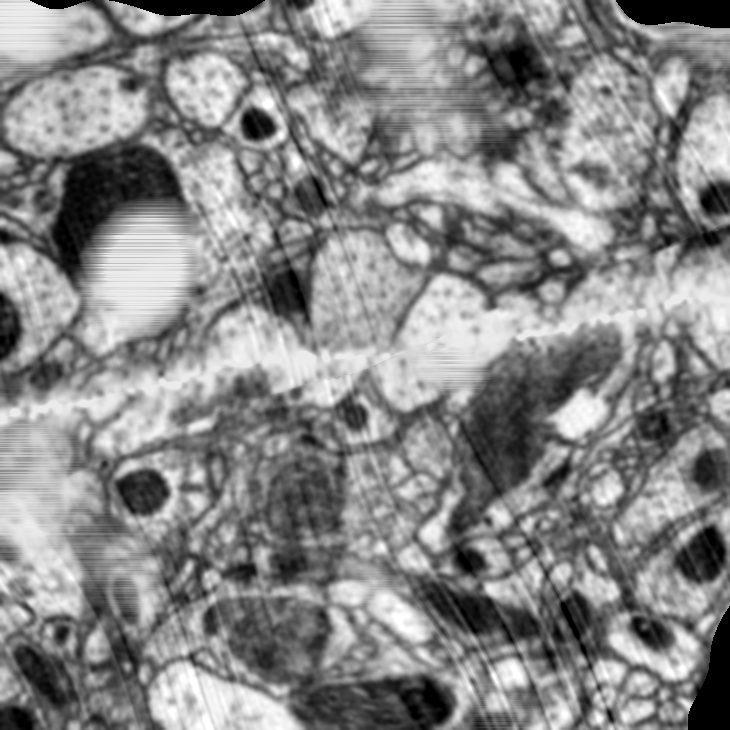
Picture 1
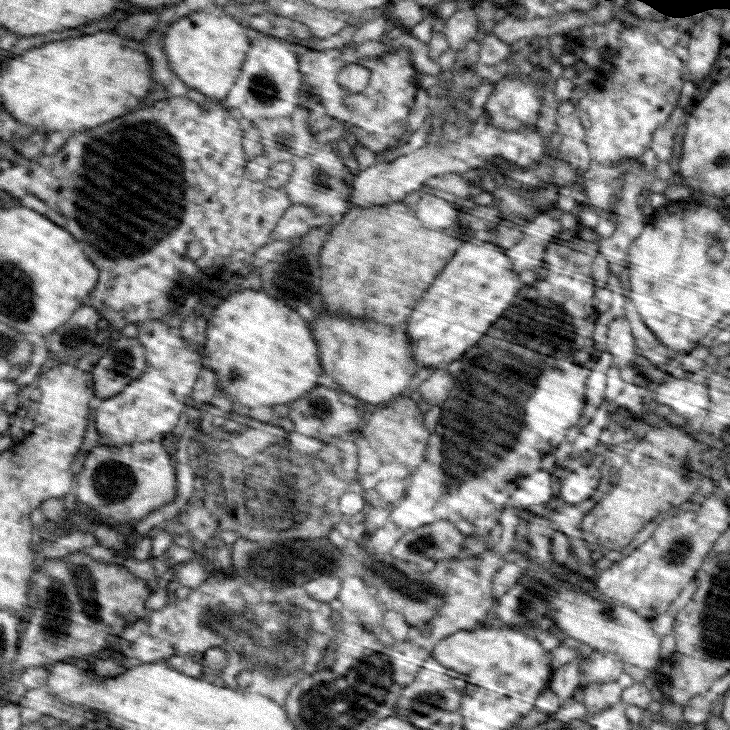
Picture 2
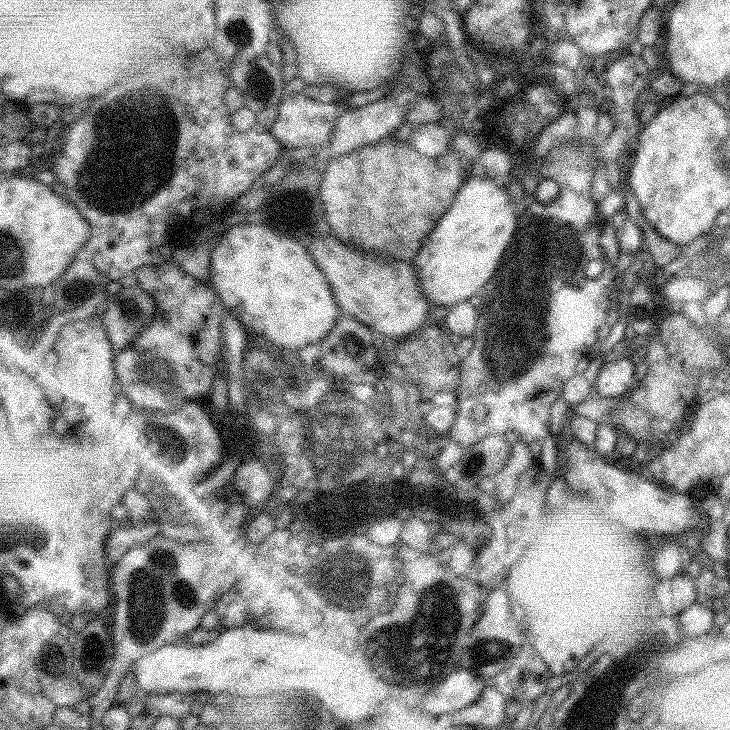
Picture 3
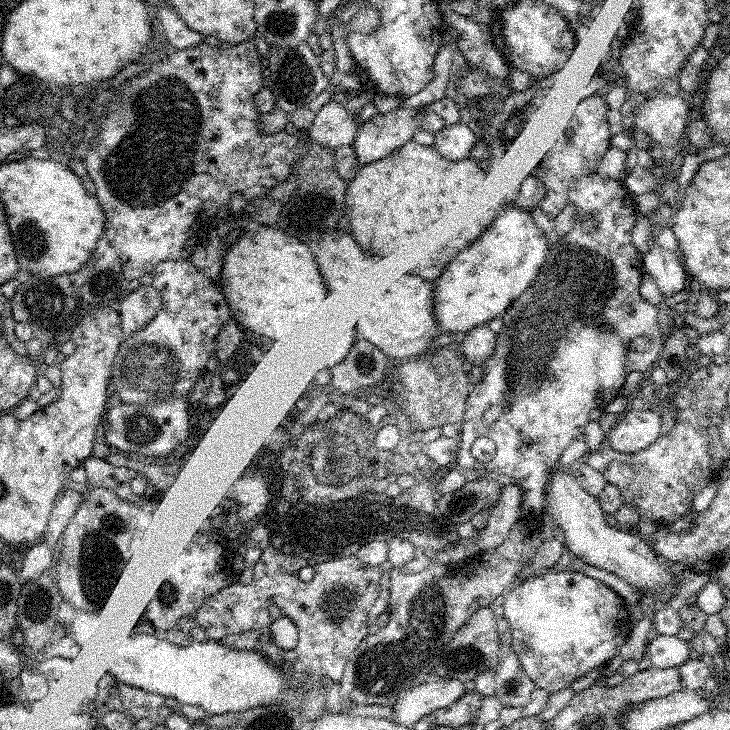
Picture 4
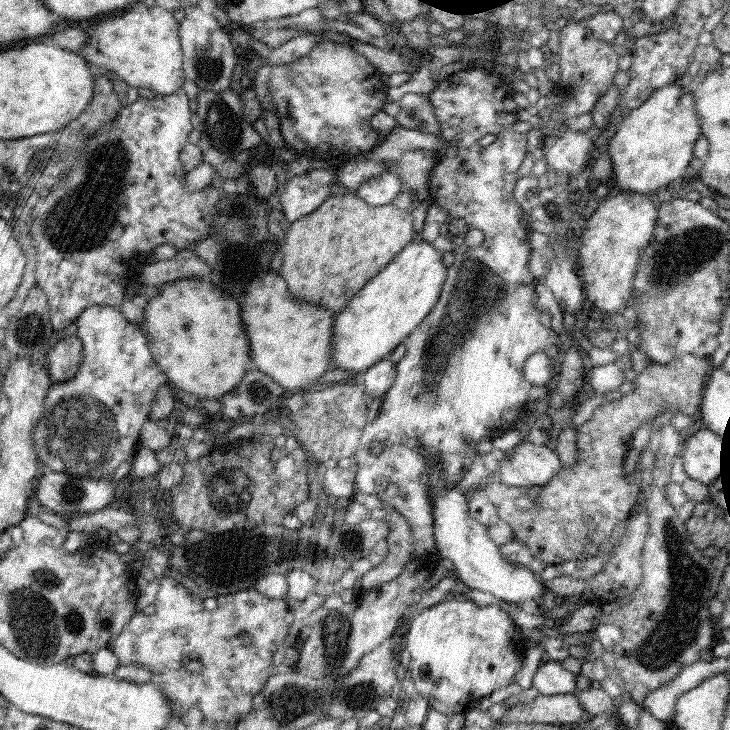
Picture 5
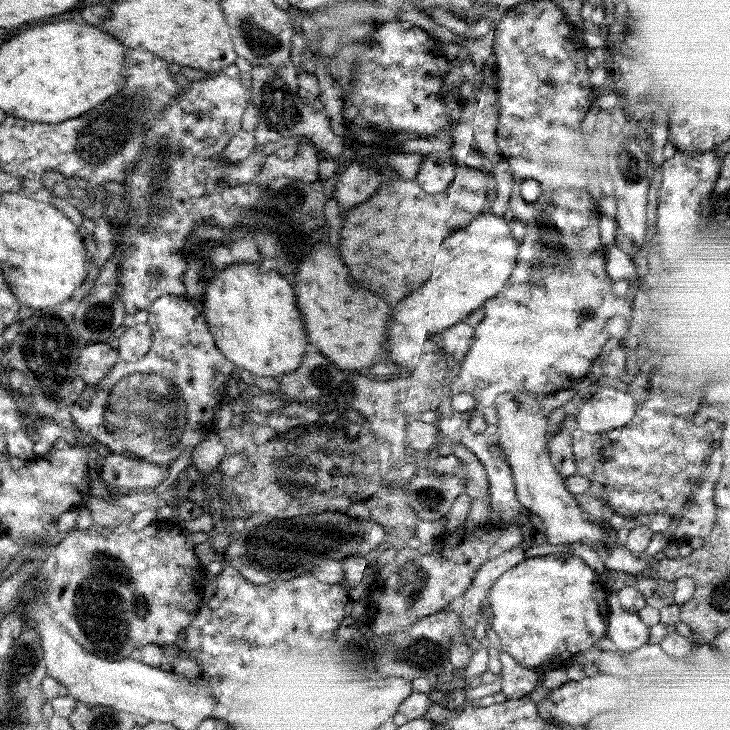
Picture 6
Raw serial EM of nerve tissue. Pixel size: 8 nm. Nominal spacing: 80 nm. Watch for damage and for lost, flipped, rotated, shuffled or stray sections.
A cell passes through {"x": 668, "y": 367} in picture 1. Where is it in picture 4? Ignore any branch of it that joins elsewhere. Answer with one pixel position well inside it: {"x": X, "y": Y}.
{"x": 664, "y": 266}

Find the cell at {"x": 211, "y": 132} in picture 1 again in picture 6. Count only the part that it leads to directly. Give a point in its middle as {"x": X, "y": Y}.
{"x": 185, "y": 25}

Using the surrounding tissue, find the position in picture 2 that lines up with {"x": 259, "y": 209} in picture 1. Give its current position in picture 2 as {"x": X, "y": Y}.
{"x": 262, "y": 194}

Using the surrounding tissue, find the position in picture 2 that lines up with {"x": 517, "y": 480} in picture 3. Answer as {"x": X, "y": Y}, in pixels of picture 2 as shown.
{"x": 459, "y": 569}

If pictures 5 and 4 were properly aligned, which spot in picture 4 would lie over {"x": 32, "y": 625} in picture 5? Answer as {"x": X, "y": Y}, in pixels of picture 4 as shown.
{"x": 105, "y": 576}

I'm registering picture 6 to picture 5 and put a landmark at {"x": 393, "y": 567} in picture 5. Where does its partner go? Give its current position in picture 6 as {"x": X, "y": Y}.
{"x": 474, "y": 522}

